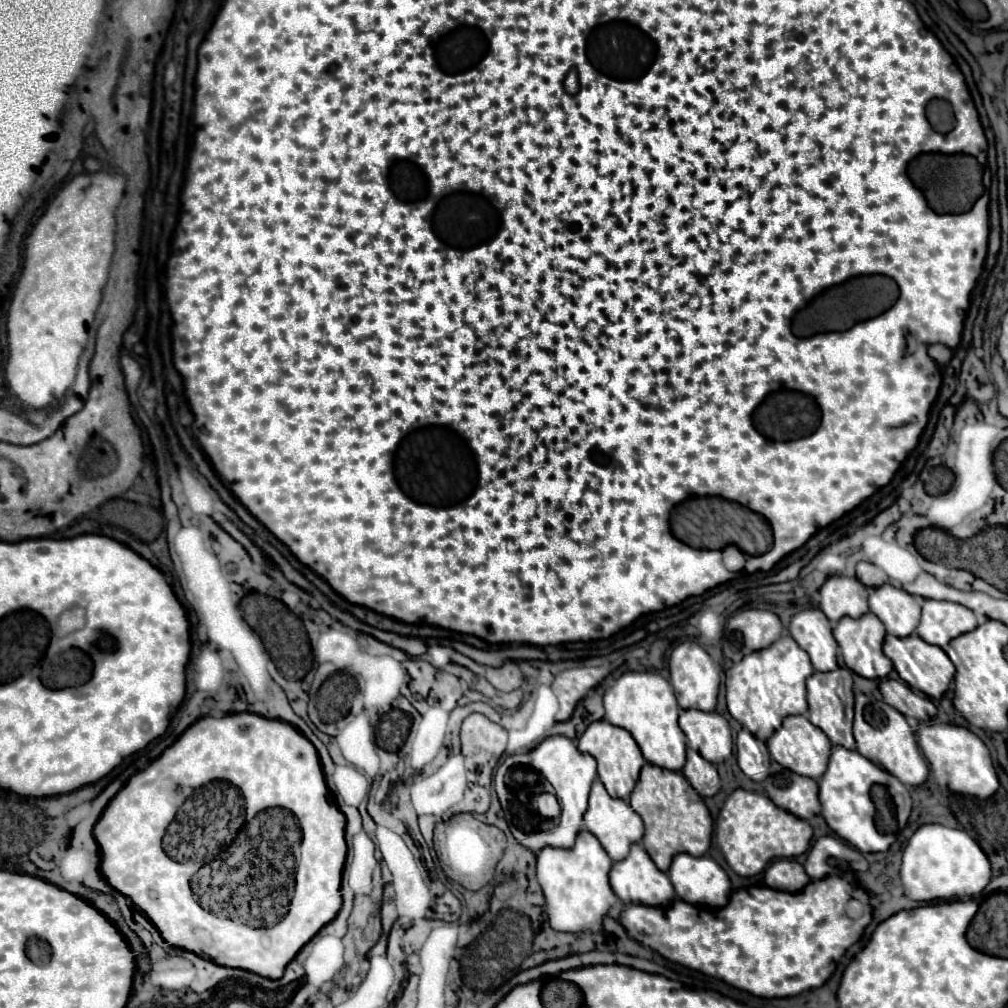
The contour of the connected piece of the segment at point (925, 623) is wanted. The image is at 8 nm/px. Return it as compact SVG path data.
M926 599L922 605L922 617L920 623L916 627L916 633L930 645L938 645L944 647L950 643L950 639L968 633L976 627L976 617L972 611L968 611L968 607L960 607L958 603L948 603L948 601L936 601L936 599Z

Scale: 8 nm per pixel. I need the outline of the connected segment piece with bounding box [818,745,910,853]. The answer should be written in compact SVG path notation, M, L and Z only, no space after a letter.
M832 747L830 763L822 779L818 781L820 785L820 805L822 805L822 817L826 819L828 827L848 841L852 847L856 847L862 853L876 853L876 851L886 851L894 841L896 836L892 834L879 834L874 827L874 803L870 799L870 787L874 783L886 783L894 785L894 795L906 795L906 801L910 801L910 793L906 785L902 785L898 779L894 779L884 769L874 765L872 761L864 759L858 751L850 751L846 747Z

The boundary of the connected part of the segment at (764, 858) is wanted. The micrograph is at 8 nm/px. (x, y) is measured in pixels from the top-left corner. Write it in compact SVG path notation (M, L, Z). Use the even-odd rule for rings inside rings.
M736 789L724 803L715 823L716 841L728 865L742 877L752 877L764 871L772 859L796 857L808 851L812 827L804 819L796 819L780 811L768 797L744 789Z

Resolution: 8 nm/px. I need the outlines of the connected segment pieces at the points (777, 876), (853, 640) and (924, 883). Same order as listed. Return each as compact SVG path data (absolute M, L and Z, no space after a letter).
M780 859L780 861L774 861L766 869L764 883L772 889L778 889L778 891L796 893L796 891L804 889L810 883L810 879L808 879L804 867L798 861Z
M864 613L858 619L842 617L838 621L838 625L834 627L834 639L838 641L838 645L842 649L844 663L848 665L848 669L852 669L854 673L858 673L860 677L866 677L866 679L882 679L892 671L892 661L882 653L884 635L886 635L886 631L884 631L882 621L872 613Z
M922 825L910 837L902 855L900 879L906 897L914 901L976 897L988 885L990 877L992 869L986 853L962 829L950 829L944 825Z

